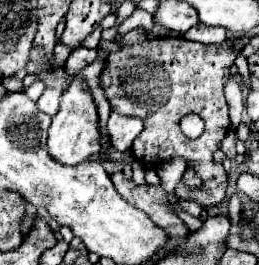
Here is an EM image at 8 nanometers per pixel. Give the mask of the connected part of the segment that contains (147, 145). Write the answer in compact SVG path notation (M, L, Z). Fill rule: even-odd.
M136 28L128 32L126 36L120 38L122 50L120 52L110 52L106 60L106 68L102 70L100 76L100 86L104 88L112 110L124 114L124 116L138 116L144 120L144 130L132 144L132 156L150 166L160 166L162 162L182 158L186 160L186 170L194 168L194 174L202 180L202 188L186 188L182 180L176 186L176 196L182 200L194 200L202 206L216 206L226 198L226 188L228 188L228 176L226 170L222 168L220 162L214 160L214 152L220 148L220 142L230 130L230 118L228 118L228 104L222 92L224 82L230 76L230 66L234 64L236 54L230 50L230 46L224 42L220 46L206 46L200 42L190 42L184 38L154 38L154 40L144 40L144 30ZM186 114L198 114L206 128L200 138L190 140L180 132L180 118Z

